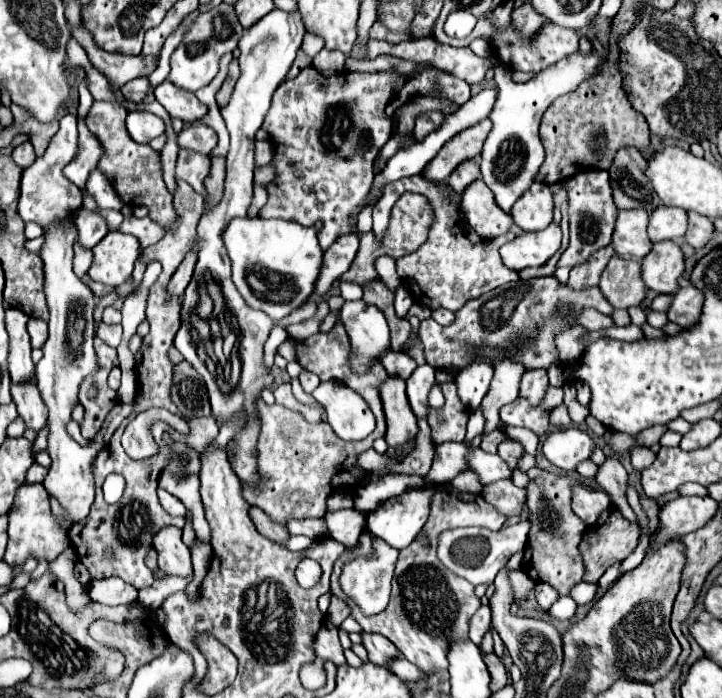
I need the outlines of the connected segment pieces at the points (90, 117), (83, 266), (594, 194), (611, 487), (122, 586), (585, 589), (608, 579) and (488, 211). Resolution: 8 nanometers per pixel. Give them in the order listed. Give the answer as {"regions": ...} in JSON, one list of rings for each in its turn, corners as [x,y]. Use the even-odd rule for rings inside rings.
{"regions":[[[[94,101],[94,105],[90,107],[86,115],[86,125],[104,147],[104,155],[98,167],[100,171],[104,171],[104,175],[126,205],[146,205],[150,209],[150,219],[158,223],[164,231],[168,231],[176,219],[176,209],[172,205],[172,195],[162,181],[160,153],[154,151],[150,145],[138,145],[130,139],[124,125],[126,115],[128,111],[120,103]]],[[[78,241],[74,243],[74,273],[78,277],[82,277],[88,271],[92,257],[94,257],[92,251],[86,251],[86,247],[82,247]]],[[[586,171],[576,173],[566,181],[568,185],[568,201],[570,201],[570,245],[562,253],[556,267],[576,267],[578,263],[586,263],[594,251],[610,245],[610,237],[614,231],[616,205],[612,201],[612,189],[608,183],[606,171]]],[[[606,457],[606,461],[598,467],[596,473],[596,483],[612,497],[612,503],[618,507],[618,511],[632,523],[638,521],[636,513],[626,501],[626,483],[628,483],[628,473],[622,467],[622,463],[616,457]]],[[[118,577],[96,579],[90,583],[90,599],[102,605],[126,605],[134,603],[134,587]]],[[[582,581],[578,587],[572,587],[568,595],[576,601],[576,605],[586,605],[586,603],[590,603],[590,601],[594,599],[596,587],[598,587],[598,585],[592,585],[592,583],[584,583],[584,581]]],[[[615,563],[612,567],[609,567],[604,573],[604,575],[600,578],[598,585],[598,592],[605,593],[606,590],[611,586],[613,582],[620,577],[620,563]],[[609,585],[609,587],[607,587]],[[605,588],[605,591],[603,590]]],[[[476,179],[466,187],[462,213],[480,237],[498,237],[508,231],[508,225],[512,225],[512,217],[494,203],[494,195],[482,179]]]]}

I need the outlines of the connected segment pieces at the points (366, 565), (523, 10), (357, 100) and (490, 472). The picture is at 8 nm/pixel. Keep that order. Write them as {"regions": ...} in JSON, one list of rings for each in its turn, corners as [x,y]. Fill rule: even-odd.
{"regions":[[[[374,539],[372,555],[370,557],[360,557],[360,559],[344,563],[342,575],[340,575],[342,591],[362,609],[364,615],[370,617],[370,615],[376,615],[376,613],[380,613],[382,609],[388,607],[396,557],[398,557],[398,549],[390,547],[382,539]]],[[[530,1],[512,11],[512,21],[514,21],[516,31],[518,31],[522,41],[532,39],[544,25],[550,23],[548,19],[542,19],[542,15],[538,15],[534,11],[534,7],[530,7]]],[[[312,66],[300,71],[298,77],[284,81],[274,97],[272,107],[262,123],[262,129],[270,135],[274,145],[274,165],[276,179],[266,187],[268,203],[260,209],[260,217],[280,217],[286,221],[296,221],[306,227],[316,227],[316,235],[322,251],[330,249],[332,243],[340,235],[348,235],[354,231],[358,223],[360,211],[366,207],[366,197],[372,189],[374,181],[374,159],[380,153],[382,145],[392,135],[392,119],[386,115],[386,107],[394,107],[396,99],[412,99],[414,95],[422,95],[432,89],[432,85],[440,83],[446,97],[462,105],[470,99],[470,85],[454,75],[442,71],[424,71],[412,75],[400,75],[394,71],[382,73],[342,73],[332,77],[322,77]]],[[[474,449],[468,455],[470,469],[474,469],[480,475],[482,485],[496,483],[500,479],[512,479],[512,469],[506,465],[506,461],[500,455],[484,453],[482,449]]]]}

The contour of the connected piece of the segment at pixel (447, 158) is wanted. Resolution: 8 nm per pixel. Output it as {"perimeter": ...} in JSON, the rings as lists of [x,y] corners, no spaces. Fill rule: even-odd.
{"perimeter":[[[482,119],[476,125],[468,127],[466,131],[460,131],[426,165],[426,169],[422,171],[424,177],[432,179],[432,181],[444,181],[450,177],[450,173],[456,169],[458,163],[462,163],[464,159],[472,159],[472,157],[480,155],[482,145],[486,141],[486,135],[490,133],[490,127],[492,127],[490,119]]]}

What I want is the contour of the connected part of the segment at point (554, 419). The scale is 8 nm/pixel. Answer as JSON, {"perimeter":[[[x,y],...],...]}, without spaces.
{"perimeter":[[[564,403],[558,405],[558,407],[550,413],[550,425],[552,425],[552,427],[570,427],[570,423],[572,423],[572,419],[570,419],[568,409],[566,409]]]}

